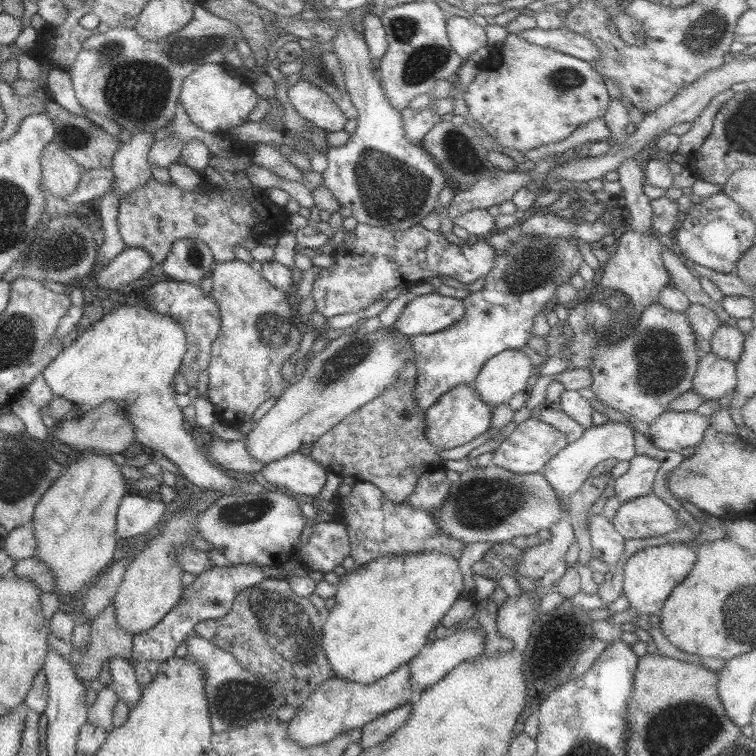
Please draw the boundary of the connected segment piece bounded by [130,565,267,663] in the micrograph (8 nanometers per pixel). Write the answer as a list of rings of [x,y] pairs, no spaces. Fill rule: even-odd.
[[[231,565],[228,567],[211,567],[195,575],[195,580],[183,588],[177,604],[155,623],[151,629],[132,636],[130,658],[136,661],[161,662],[174,656],[179,643],[194,630],[194,626],[207,619],[219,619],[230,609],[235,595],[247,587],[259,583],[267,578],[259,566]]]

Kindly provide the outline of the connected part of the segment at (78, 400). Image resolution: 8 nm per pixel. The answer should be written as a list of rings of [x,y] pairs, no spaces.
[[[119,305],[115,310],[108,308],[103,316],[85,327],[69,346],[61,349],[51,362],[47,363],[41,375],[45,385],[53,393],[53,397],[61,397],[72,405],[85,406],[90,410],[103,402],[115,402],[126,410],[128,422],[134,433],[134,441],[141,446],[159,452],[177,470],[181,472],[181,479],[189,480],[193,486],[207,491],[215,491],[220,495],[229,495],[229,492],[242,492],[243,494],[257,494],[265,488],[254,480],[241,482],[223,473],[223,470],[214,465],[206,456],[204,448],[195,444],[192,436],[183,428],[182,411],[174,404],[173,375],[179,371],[183,355],[185,354],[185,333],[171,317],[162,315],[145,308]]]

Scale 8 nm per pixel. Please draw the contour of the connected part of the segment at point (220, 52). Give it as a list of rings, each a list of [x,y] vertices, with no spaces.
[[[193,1],[191,8],[192,17],[186,26],[156,42],[145,42],[135,30],[127,28],[113,28],[102,34],[89,36],[81,44],[69,70],[66,70],[79,106],[85,111],[103,114],[129,133],[135,129],[154,133],[157,129],[164,128],[173,118],[183,78],[201,63],[218,65],[223,63],[225,52],[235,49],[234,43],[239,39],[242,40],[241,32],[235,29],[231,22],[217,18],[196,1]]]

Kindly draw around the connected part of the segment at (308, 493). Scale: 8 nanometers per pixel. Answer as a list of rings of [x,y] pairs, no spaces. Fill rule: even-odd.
[[[300,453],[287,454],[284,458],[268,462],[259,470],[269,484],[289,490],[297,499],[307,500],[323,488],[326,471],[310,456]]]

